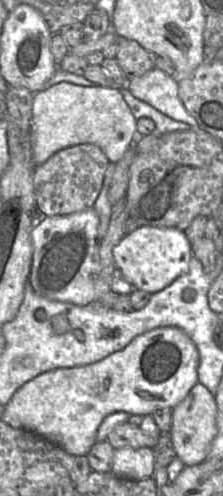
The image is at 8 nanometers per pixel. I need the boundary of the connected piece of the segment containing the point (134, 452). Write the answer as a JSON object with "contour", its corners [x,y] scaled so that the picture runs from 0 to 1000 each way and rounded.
{"contour":[[[543,903],[511,907],[498,954],[574,968],[682,962],[695,948],[695,915],[682,903]]]}

